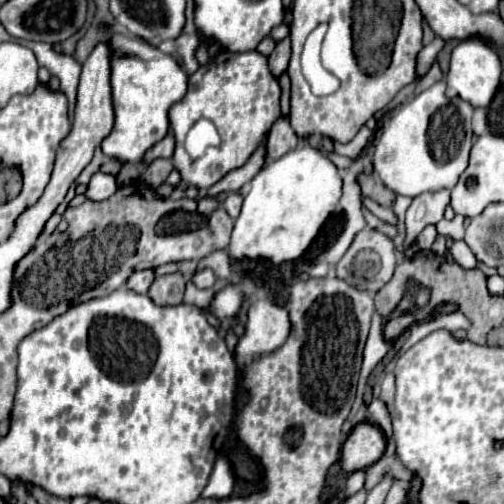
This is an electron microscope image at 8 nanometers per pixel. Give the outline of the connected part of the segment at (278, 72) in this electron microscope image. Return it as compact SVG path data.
M290 38L282 40L280 44L276 44L274 52L268 56L268 66L270 66L270 72L280 78L286 68L288 68L288 60L290 60Z

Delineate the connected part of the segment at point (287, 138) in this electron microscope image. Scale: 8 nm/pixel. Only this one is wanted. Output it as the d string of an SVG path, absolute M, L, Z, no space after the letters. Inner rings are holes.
M280 116L268 134L268 158L266 162L272 162L274 158L280 158L282 154L286 154L286 150L292 150L294 146L298 146L298 136L292 130L288 116Z

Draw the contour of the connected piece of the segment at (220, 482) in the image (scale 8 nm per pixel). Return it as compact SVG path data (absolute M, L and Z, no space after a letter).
M216 458L210 480L206 484L206 488L202 490L202 498L228 498L230 492L234 488L234 474L232 474L231 464L226 458Z

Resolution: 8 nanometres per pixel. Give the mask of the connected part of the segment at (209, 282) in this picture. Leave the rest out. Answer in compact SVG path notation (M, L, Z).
M204 268L204 270L200 270L200 272L194 272L194 274L190 276L190 280L192 280L198 288L212 288L214 282L216 282L216 276L214 276L214 272L212 272L210 268Z

